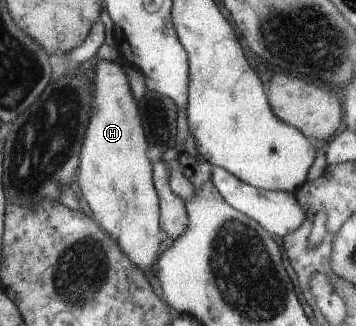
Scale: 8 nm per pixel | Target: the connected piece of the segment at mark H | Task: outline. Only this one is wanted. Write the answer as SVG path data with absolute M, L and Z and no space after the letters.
M100 60L94 77L94 99L86 137L80 151L78 183L94 219L114 235L127 259L142 271L157 261L163 250L159 198L153 183L153 165L146 155L148 141L127 75L114 61Z

